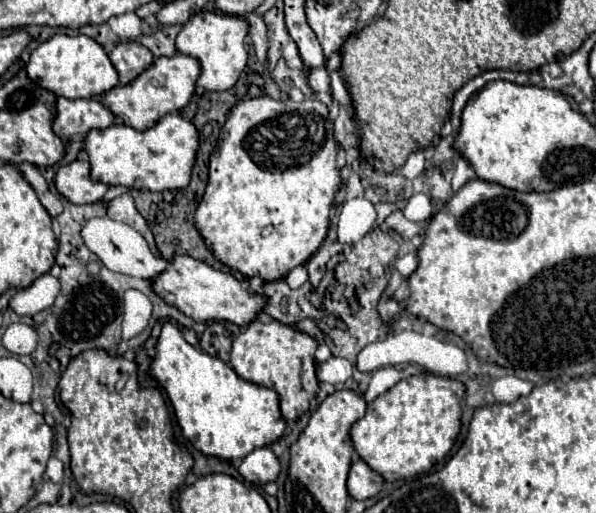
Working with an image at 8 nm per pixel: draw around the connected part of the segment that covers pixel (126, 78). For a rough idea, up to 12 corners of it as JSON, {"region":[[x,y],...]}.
{"region":[[135,41],[109,53],[119,83],[129,85],[153,63],[153,53]]}

